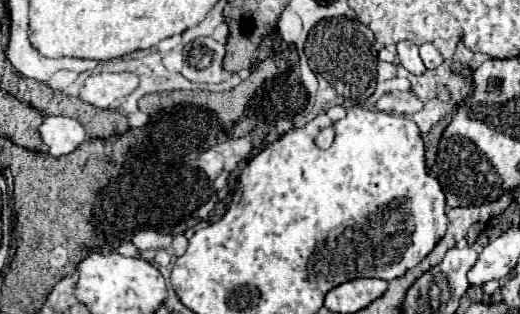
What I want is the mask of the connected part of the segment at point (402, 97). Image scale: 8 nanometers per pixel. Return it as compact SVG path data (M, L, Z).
M392 91L376 101L376 109L394 115L414 115L424 109L424 103L412 91Z

